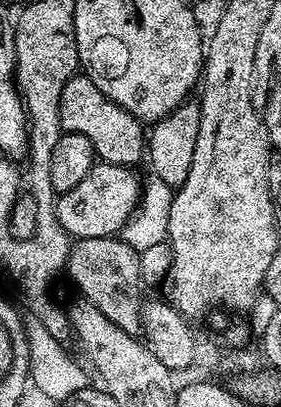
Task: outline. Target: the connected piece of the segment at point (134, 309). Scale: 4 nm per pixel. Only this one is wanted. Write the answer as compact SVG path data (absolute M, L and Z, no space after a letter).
M92 237L79 239L70 248L67 263L68 276L78 286L85 302L96 305L112 325L124 329L124 333L137 336L142 329L140 309L144 298L144 284L140 277L139 252L121 237Z

